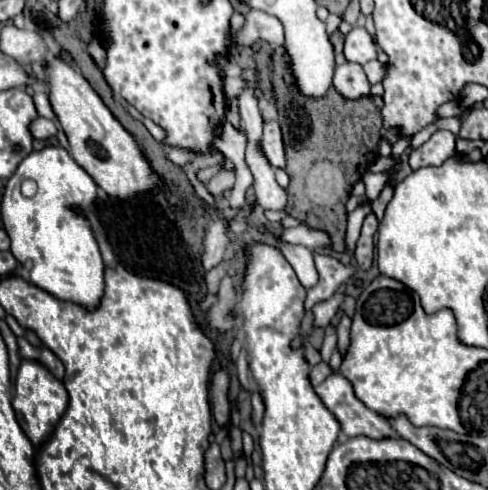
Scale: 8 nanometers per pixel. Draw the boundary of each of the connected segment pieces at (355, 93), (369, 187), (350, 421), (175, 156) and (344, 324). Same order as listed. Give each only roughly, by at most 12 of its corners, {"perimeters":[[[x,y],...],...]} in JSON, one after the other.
{"perimeters":[[[356,62],[336,66],[334,88],[344,98],[370,94],[370,82]],[[366,172],[366,196],[372,202],[388,182],[388,174]],[[342,374],[314,388],[352,436],[396,436],[384,416],[354,394]],[[166,148],[166,158],[178,166],[190,162],[188,150]],[[342,316],[338,326],[338,350],[346,356],[350,346],[350,318]]]}

